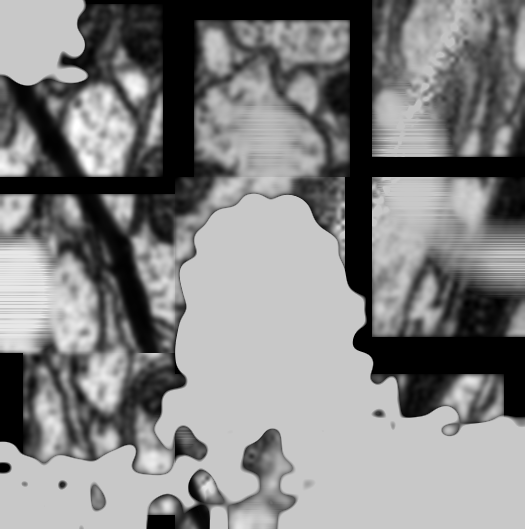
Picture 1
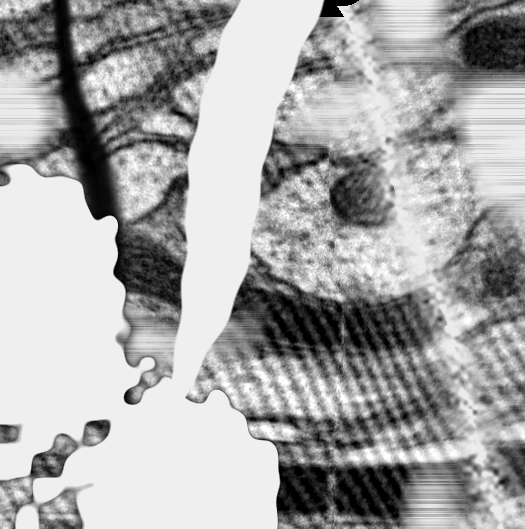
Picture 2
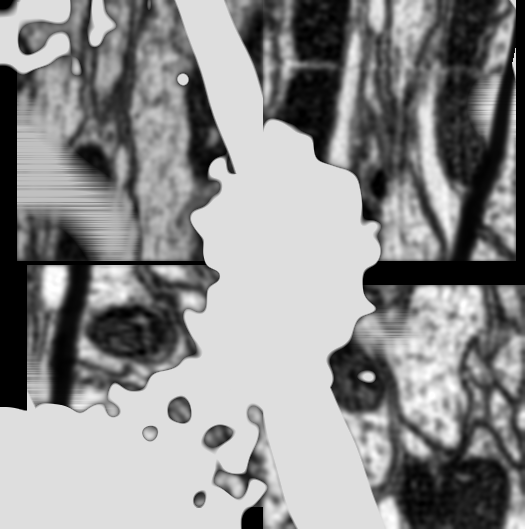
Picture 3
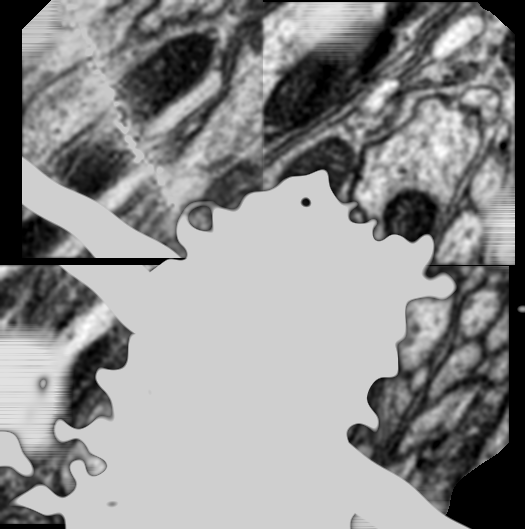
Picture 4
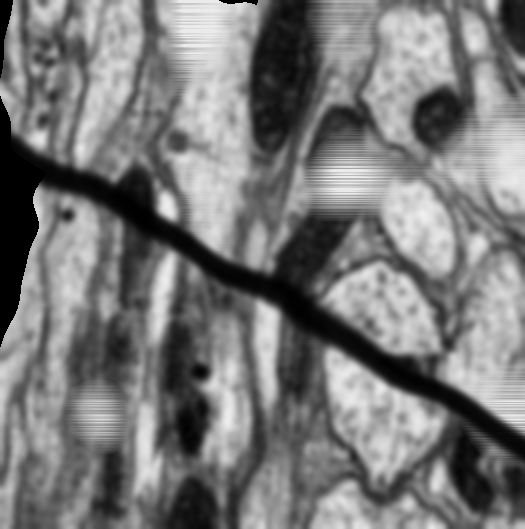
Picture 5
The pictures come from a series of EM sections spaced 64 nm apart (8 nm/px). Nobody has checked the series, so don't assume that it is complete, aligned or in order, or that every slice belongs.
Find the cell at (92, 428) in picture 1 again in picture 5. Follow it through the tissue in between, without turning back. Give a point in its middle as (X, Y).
(474, 30)

